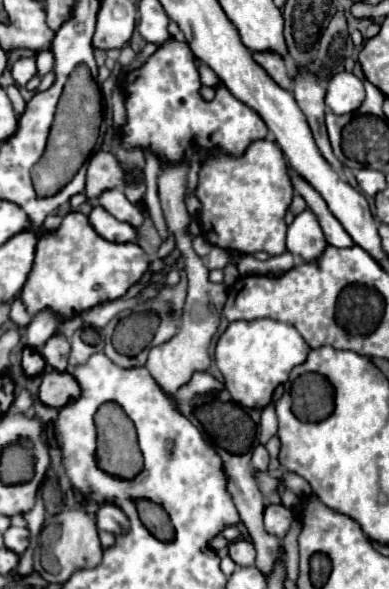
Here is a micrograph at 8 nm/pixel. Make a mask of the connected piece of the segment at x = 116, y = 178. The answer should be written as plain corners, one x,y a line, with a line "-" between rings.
103,150
93,154
87,168
87,186
85,186
87,200
95,200
99,198
99,194
103,194
103,190
113,190
119,186
125,186
119,158

